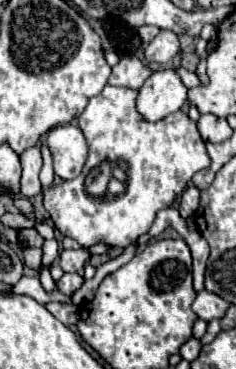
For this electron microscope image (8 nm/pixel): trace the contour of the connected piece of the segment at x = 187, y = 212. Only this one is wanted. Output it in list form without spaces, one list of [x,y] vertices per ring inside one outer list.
[[[188,186],[182,194],[182,202],[180,202],[180,214],[182,218],[188,218],[196,212],[198,208],[198,202],[200,202],[200,190],[194,188],[194,186]]]

